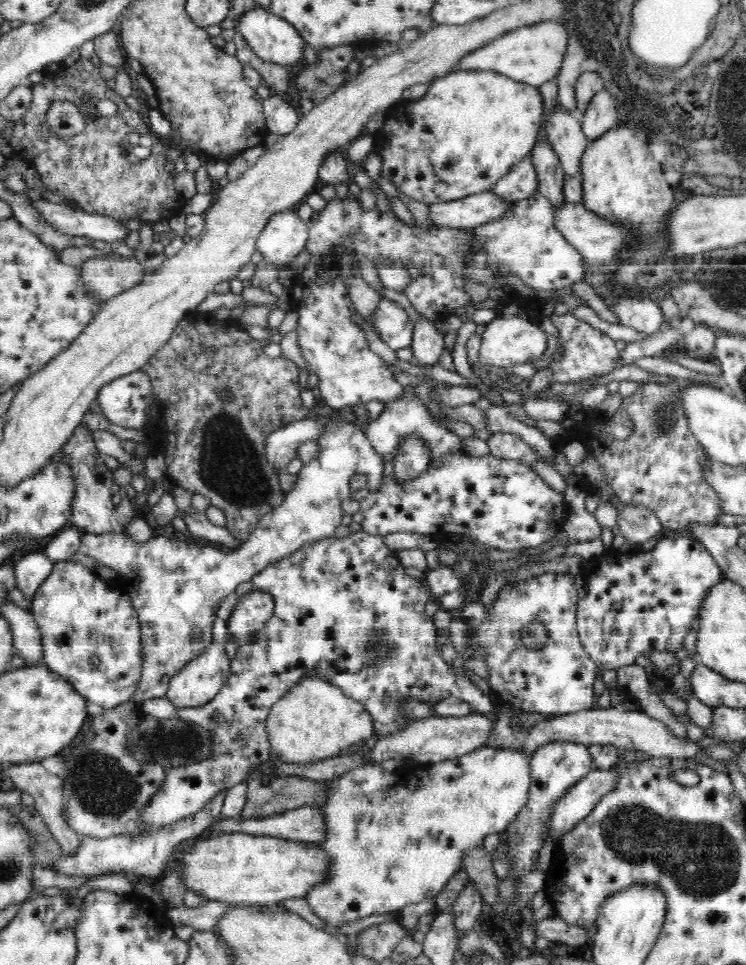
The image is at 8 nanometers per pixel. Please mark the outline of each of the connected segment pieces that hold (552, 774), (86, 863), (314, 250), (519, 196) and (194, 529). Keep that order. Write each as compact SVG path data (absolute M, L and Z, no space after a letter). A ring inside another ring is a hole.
M548 742L532 754L529 760L529 782L531 783L529 784L528 800L510 826L507 826L508 834L510 834L510 848L514 856L514 868L512 868L514 874L512 876L520 878L520 890L516 890L508 906L510 922L514 922L520 916L520 912L526 908L526 904L538 890L546 890L542 888L545 886L546 875L545 871L537 867L537 854L544 841L549 838L547 828L553 806L568 792L572 784L576 784L578 780L588 774L588 771L592 770L596 770L595 763L589 749L584 744Z
M225 792L216 794L212 800L208 800L202 810L192 816L186 816L174 824L162 827L150 835L140 836L140 838L108 838L104 840L92 838L92 836L81 835L80 846L76 854L61 853L54 864L52 871L62 873L66 876L90 876L100 875L101 873L123 873L132 879L154 878L160 876L166 870L168 858L176 852L176 846L182 842L194 839L195 837L204 837L209 828L220 819L222 803Z
M349 194L346 198L332 198L322 210L313 211L307 222L309 239L305 249L310 258L304 271L295 276L289 309L299 312L295 330L306 368L309 374L318 376L317 386L322 398L333 411L370 400L382 400L387 405L406 396L406 388L394 379L388 363L370 349L366 332L354 323L356 308L342 277L342 264L348 252L354 254L354 270L359 270L362 258L373 260L375 264L378 263L376 258L400 260L412 282L401 293L416 312L428 320L452 314L471 302L470 294L464 290L468 268L460 266L459 256L463 249L459 242L467 237L461 234L468 229L437 228L429 222L429 217L427 219L426 228L415 222L408 226L396 213L381 212L378 207L364 211L358 197ZM338 246L343 250L338 251Z
M531 155L520 163L516 163L502 179L494 184L492 191L510 201L510 204L528 198L533 192L538 191L538 177Z
M195 508L182 516L193 538L209 540L210 543L220 543L229 546L229 550L237 548L242 542L235 542L226 527L218 527L208 521L205 512Z

